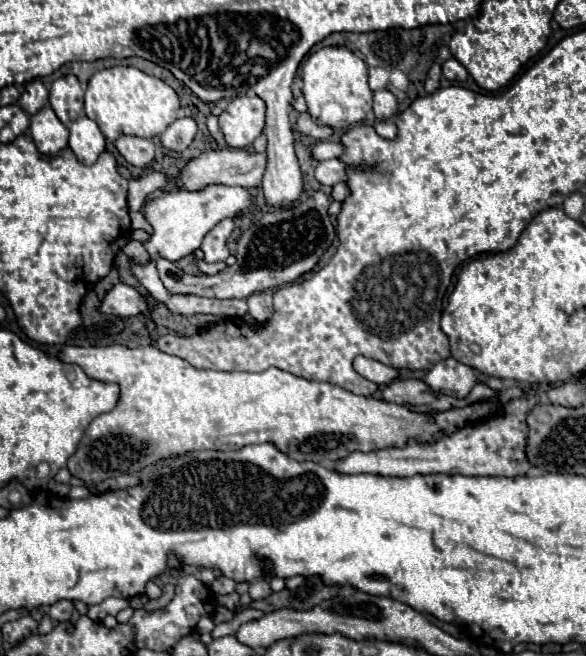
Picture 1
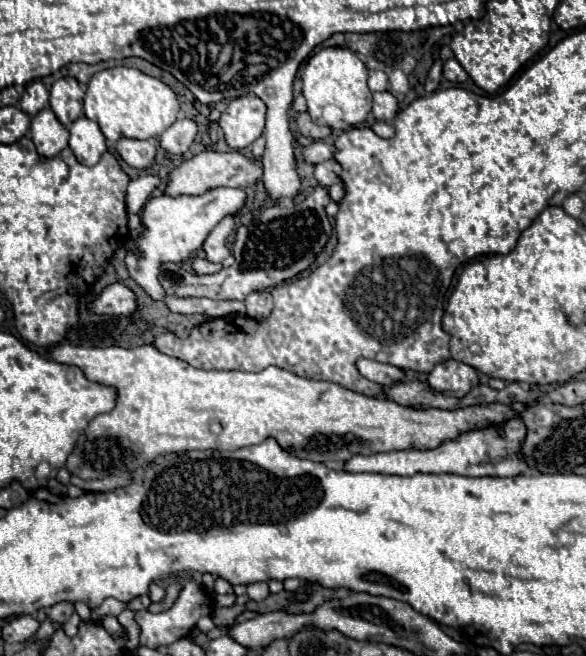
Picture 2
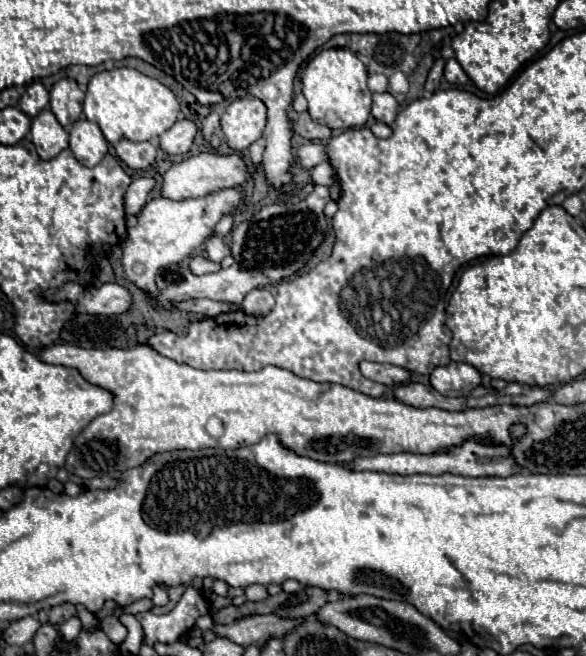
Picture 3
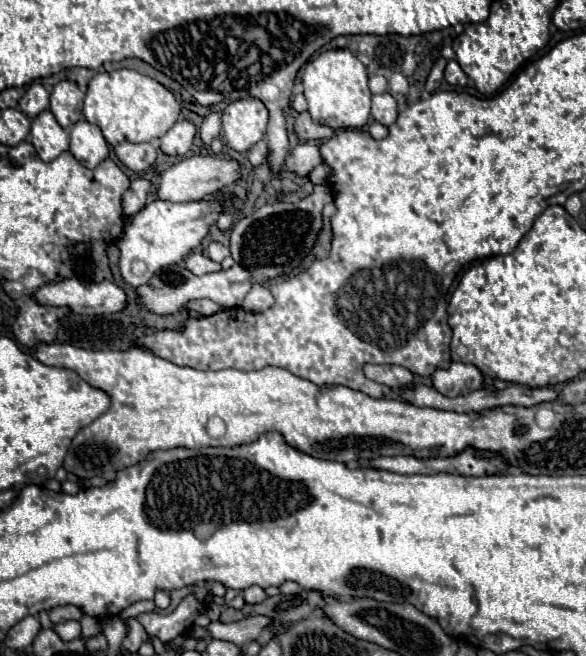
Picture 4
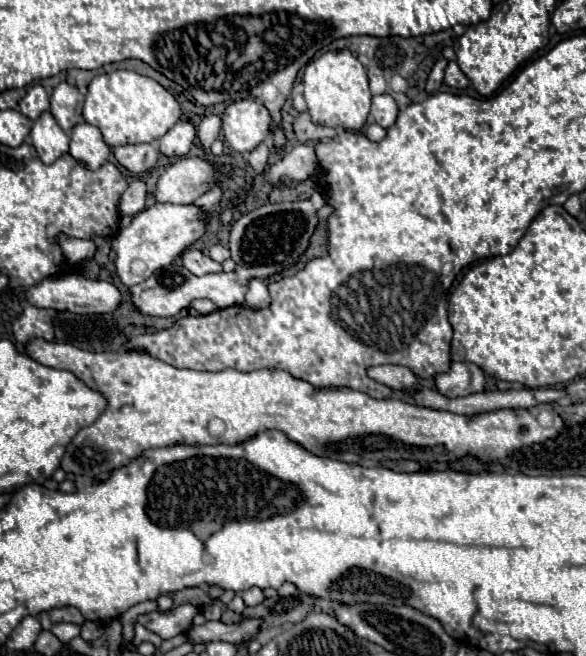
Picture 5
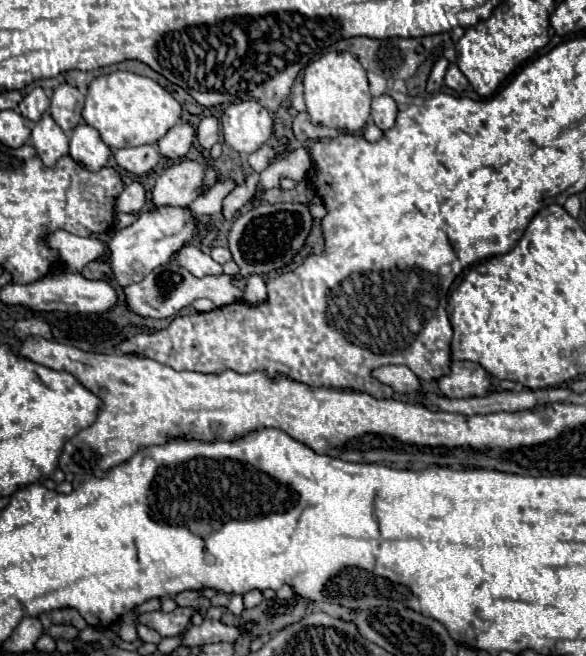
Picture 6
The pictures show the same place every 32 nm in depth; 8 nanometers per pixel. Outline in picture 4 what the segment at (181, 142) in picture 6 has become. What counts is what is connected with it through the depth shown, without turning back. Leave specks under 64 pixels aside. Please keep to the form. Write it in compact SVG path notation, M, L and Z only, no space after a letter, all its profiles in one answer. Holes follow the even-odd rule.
M180 120L160 138L160 150L168 156L184 156L192 148L194 136L196 126L188 120Z

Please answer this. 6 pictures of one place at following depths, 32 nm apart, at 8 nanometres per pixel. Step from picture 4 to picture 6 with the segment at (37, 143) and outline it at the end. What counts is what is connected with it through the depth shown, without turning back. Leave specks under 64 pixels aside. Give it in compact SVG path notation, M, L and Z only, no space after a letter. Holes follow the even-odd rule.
M46 112L32 130L32 144L46 166L54 166L62 156L68 154L68 138Z

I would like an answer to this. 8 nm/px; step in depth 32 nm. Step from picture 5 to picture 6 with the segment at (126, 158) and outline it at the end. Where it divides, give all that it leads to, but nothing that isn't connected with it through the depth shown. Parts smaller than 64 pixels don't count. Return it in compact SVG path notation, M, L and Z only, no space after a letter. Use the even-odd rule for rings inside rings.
M136 146L136 148L114 150L114 158L116 158L118 166L122 166L124 170L142 176L142 174L148 174L150 170L154 170L154 166L160 160L160 154L158 154L156 146Z

